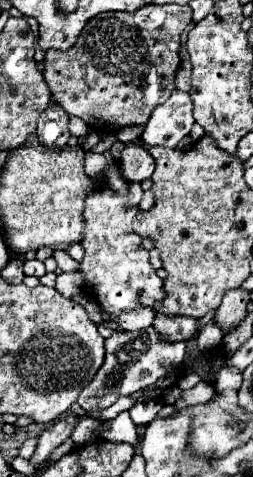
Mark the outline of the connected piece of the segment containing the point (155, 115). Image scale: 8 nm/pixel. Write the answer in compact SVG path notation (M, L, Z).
M176 89L164 105L158 105L152 111L142 141L146 145L178 147L178 143L190 133L192 125L192 99L188 93Z

